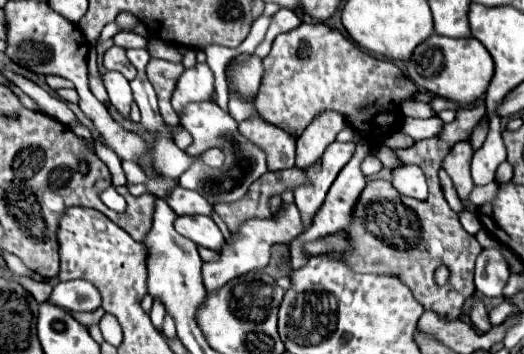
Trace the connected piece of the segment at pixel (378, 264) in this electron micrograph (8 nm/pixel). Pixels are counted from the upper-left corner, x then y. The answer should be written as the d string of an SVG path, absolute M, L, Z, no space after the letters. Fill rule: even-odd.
M483 104L469 110L457 110L455 120L451 124L443 124L437 136L417 140L411 146L415 148L415 156L423 156L423 172L429 184L427 200L405 198L387 180L367 182L353 208L351 222L343 230L349 242L349 252L337 256L331 254L331 258L347 264L355 272L401 276L401 280L411 288L413 296L425 310L435 312L443 320L459 320L465 300L469 300L475 294L473 270L475 260L483 248L479 246L475 236L463 230L459 216L453 214L445 204L437 172L441 170L441 164L453 148L453 144L467 140L483 116ZM439 264L447 264L453 272L451 280L445 286L437 286L433 280L433 270Z

